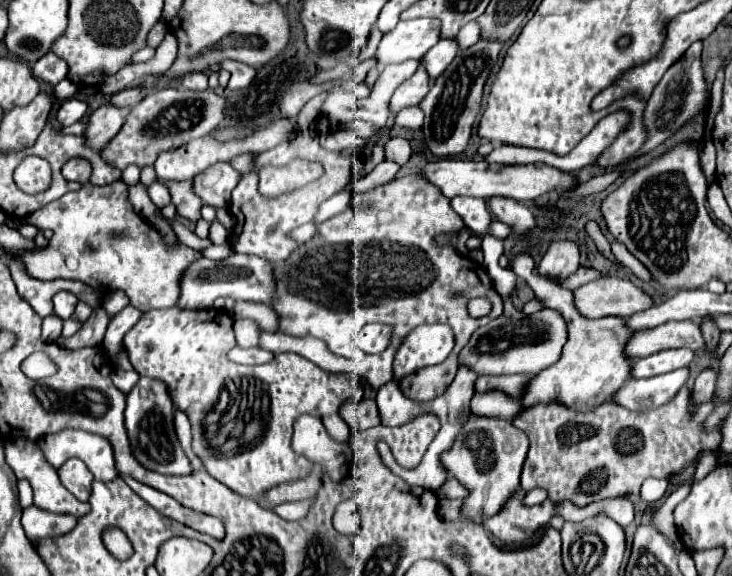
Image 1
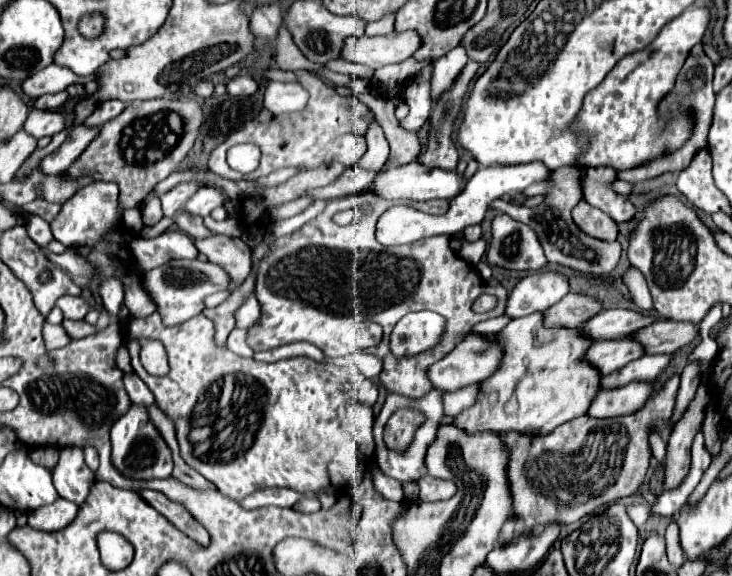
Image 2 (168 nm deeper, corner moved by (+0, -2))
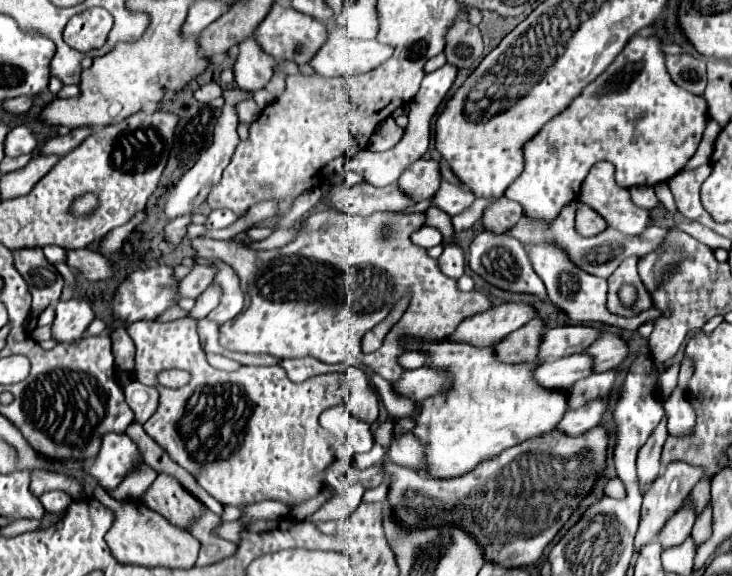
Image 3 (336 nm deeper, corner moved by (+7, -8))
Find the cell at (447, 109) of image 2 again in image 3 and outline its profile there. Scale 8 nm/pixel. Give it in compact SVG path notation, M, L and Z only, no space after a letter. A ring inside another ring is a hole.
M416 160L406 168L398 180L398 186L412 200L420 202L432 198L440 188L440 164L438 160Z

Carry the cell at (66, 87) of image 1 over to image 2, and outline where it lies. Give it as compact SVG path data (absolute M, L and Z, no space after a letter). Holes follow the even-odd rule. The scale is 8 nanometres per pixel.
M66 90L57 94L47 94L38 98L33 108L40 110L52 111L61 107L69 98L69 94Z

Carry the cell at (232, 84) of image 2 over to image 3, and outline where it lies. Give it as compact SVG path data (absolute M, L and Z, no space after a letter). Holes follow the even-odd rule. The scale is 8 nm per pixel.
M252 98L238 102L236 104L236 112L238 112L240 122L248 122L248 124L252 124L260 116L260 108L256 106L256 102Z

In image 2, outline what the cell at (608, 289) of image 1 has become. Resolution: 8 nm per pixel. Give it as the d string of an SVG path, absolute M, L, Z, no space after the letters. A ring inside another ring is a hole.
M567 294L561 302L545 310L543 326L545 328L573 328L577 322L585 322L585 318L591 318L591 314L599 312L601 304L589 296L581 294Z

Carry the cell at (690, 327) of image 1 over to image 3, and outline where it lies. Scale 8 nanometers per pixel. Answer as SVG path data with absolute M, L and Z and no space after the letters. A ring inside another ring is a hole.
M586 354L566 356L562 360L540 364L536 368L534 376L540 386L552 388L552 390L562 390L562 388L570 388L574 382L584 380L586 376L594 374L592 362L594 360L590 360L590 356L586 356Z

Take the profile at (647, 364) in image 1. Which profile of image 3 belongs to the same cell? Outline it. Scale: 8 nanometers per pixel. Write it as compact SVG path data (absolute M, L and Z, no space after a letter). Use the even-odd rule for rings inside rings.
M608 370L608 372L600 372L600 374L594 374L594 376L588 376L580 382L576 382L572 388L568 388L568 406L572 410L576 410L582 404L586 404L598 396L600 398L608 396L618 374L620 374L618 370Z

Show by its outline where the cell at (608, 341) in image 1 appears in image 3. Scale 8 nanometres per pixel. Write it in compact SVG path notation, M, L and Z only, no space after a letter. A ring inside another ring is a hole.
M408 340L410 350L426 350L430 354L428 366L442 368L452 372L452 390L442 396L432 396L422 402L422 408L416 420L414 434L426 444L426 462L424 470L432 478L456 478L470 470L474 470L482 460L494 458L502 450L522 444L528 438L542 436L552 432L558 426L558 420L568 412L568 396L564 390L550 392L550 388L542 388L534 380L534 368L540 364L536 358L534 364L502 364L498 356L494 356L494 346L474 348L472 344L454 344L452 340L442 342L426 342Z

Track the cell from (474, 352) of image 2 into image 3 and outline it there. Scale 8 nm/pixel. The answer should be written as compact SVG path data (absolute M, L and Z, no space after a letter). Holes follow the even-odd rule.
M426 366L418 370L406 370L404 376L398 382L394 382L396 392L416 402L426 400L426 396L434 396L438 388L442 388L442 376L438 376L434 368L426 368Z

